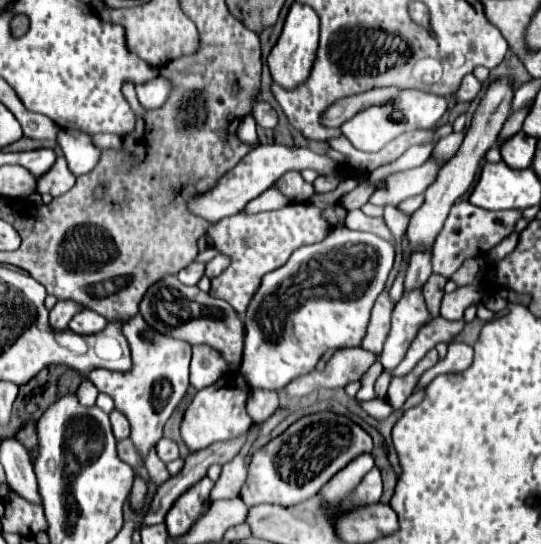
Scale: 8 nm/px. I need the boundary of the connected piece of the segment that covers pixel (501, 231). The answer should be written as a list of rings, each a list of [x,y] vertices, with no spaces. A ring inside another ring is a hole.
[[[456,202],[444,222],[444,228],[440,230],[432,246],[432,270],[436,274],[450,278],[462,266],[464,260],[483,252],[487,253],[496,244],[500,244],[506,236],[510,236],[520,216],[522,214],[518,214],[518,210],[498,210],[498,214],[494,214],[492,210],[476,208],[470,202]]]

